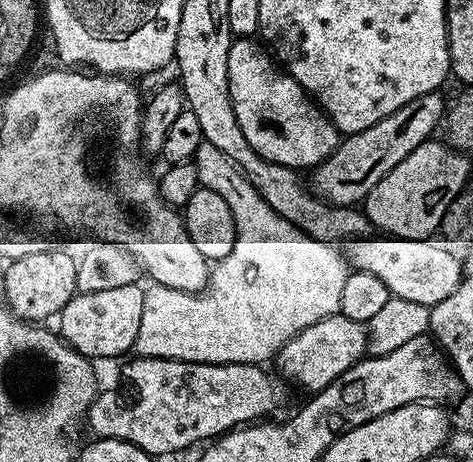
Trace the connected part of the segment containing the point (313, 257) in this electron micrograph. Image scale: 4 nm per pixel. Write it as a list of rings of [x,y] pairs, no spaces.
[[[200,143],[194,162],[200,186],[214,189],[214,193],[230,205],[230,213],[234,213],[234,249],[230,257],[219,260],[211,268],[208,285],[199,293],[159,285],[145,290],[142,325],[138,325],[135,354],[145,359],[173,359],[191,363],[267,364],[267,359],[268,362],[275,360],[276,352],[283,349],[286,341],[302,333],[302,329],[310,329],[310,325],[318,325],[318,321],[340,314],[342,288],[350,274],[348,262],[333,244],[318,241],[290,225],[290,221],[278,217],[278,213],[262,201],[258,189],[246,181],[234,161],[230,161],[230,157],[226,157],[226,153],[221,153],[216,146]]]

